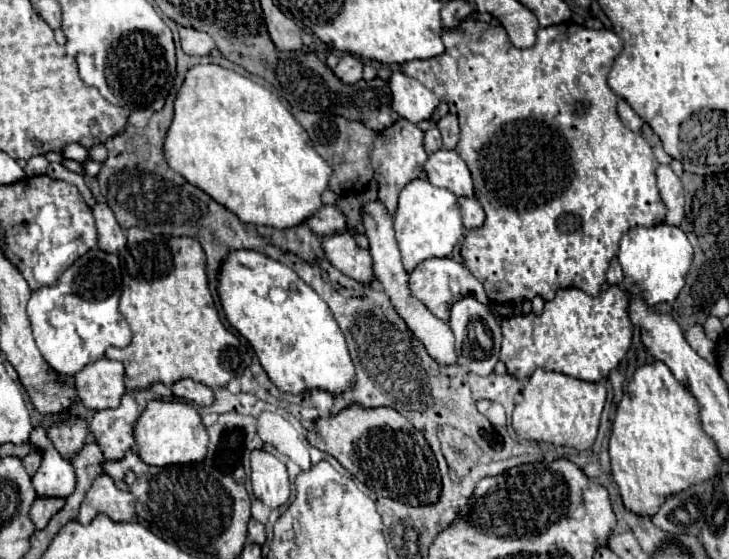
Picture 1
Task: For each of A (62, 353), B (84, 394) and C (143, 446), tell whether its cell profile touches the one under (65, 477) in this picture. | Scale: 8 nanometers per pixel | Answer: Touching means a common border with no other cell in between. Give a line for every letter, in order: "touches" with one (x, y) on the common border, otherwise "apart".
A: apart
B: apart
C: apart

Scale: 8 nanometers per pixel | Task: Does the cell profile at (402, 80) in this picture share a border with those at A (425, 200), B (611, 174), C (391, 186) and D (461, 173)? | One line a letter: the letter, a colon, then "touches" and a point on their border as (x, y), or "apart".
A: apart
B: touches (422, 83)
C: touches (408, 120)
D: apart

